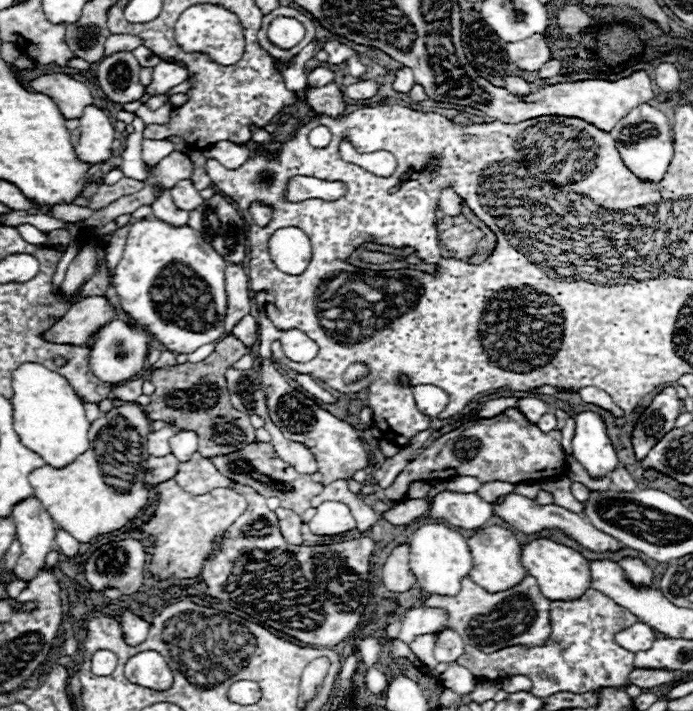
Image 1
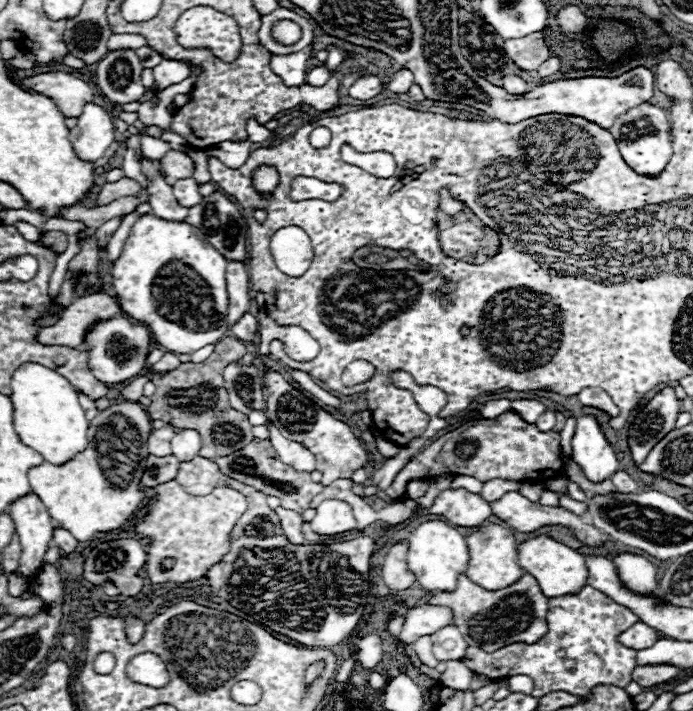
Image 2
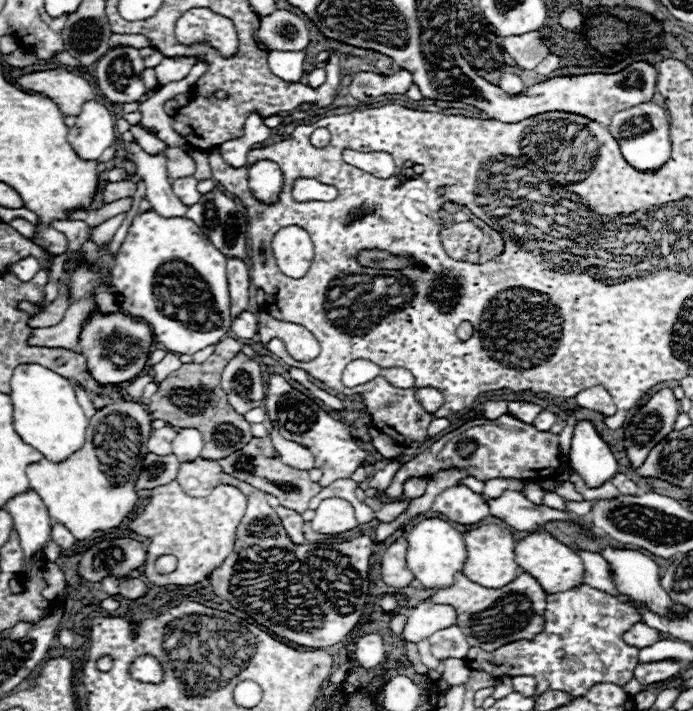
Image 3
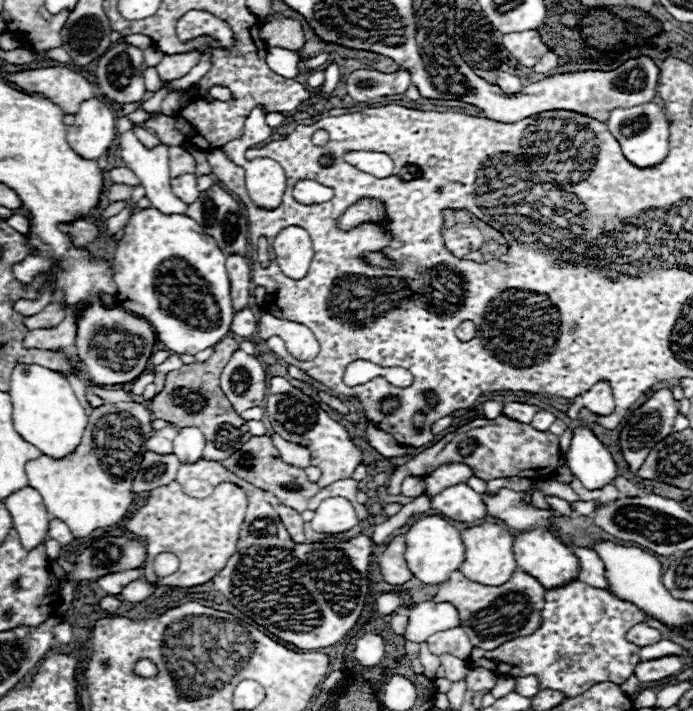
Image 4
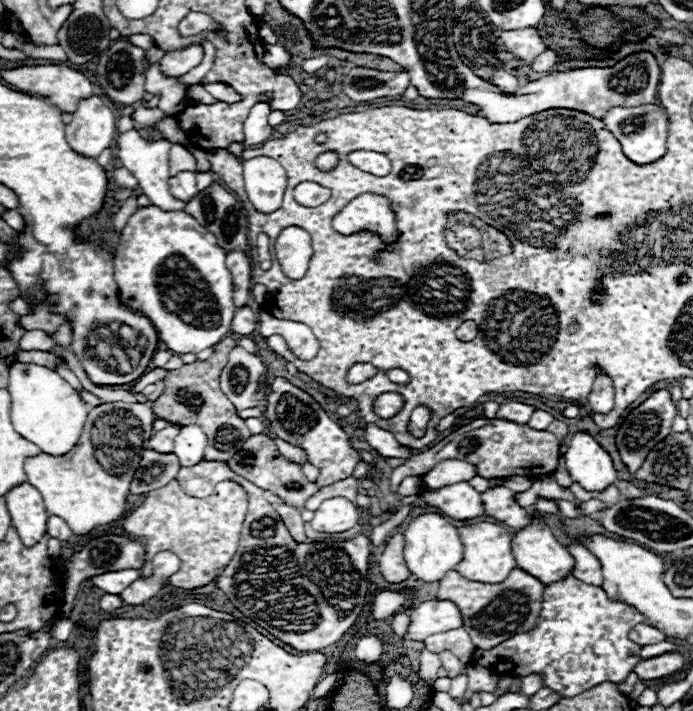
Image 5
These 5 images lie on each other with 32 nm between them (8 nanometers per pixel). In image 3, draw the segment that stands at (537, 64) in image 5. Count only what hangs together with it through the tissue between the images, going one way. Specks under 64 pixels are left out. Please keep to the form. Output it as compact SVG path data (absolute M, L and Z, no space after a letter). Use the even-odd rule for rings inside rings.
M548 54L540 64L538 64L538 68L536 68L536 72L538 74L542 74L542 76L550 76L554 70L558 70L558 58L554 56L554 54Z

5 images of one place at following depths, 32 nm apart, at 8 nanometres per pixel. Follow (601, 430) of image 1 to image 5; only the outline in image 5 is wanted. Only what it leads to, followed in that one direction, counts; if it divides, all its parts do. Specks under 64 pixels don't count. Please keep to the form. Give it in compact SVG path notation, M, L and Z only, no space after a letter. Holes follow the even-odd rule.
M576 432L570 438L564 460L572 480L588 492L604 490L616 482L616 470L610 454L588 432Z

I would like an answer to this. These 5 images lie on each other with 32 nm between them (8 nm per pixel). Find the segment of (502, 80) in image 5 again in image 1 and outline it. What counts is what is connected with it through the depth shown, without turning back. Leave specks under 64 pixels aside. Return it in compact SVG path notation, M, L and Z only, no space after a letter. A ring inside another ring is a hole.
M506 78L506 90L508 92L512 92L512 94L516 94L516 96L528 96L528 94L532 94L532 86L526 82L526 80L522 80L522 78Z

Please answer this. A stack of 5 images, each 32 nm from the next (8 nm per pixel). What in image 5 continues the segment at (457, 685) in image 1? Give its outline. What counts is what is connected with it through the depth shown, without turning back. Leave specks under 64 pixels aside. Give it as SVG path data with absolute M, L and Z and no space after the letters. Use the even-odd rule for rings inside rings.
M442 652L440 660L442 660L442 666L448 672L448 678L456 678L456 676L462 674L462 670L466 670L466 666L452 652Z

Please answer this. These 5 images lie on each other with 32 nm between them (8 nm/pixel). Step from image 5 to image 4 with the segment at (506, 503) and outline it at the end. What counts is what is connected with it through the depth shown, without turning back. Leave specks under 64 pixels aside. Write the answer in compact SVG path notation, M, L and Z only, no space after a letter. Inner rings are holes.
M502 488L496 496L482 494L482 498L490 516L504 520L510 528L516 528L516 530L530 530L530 528L542 526L548 518L562 516L556 510L540 510L532 504L524 504L522 494L508 488Z

